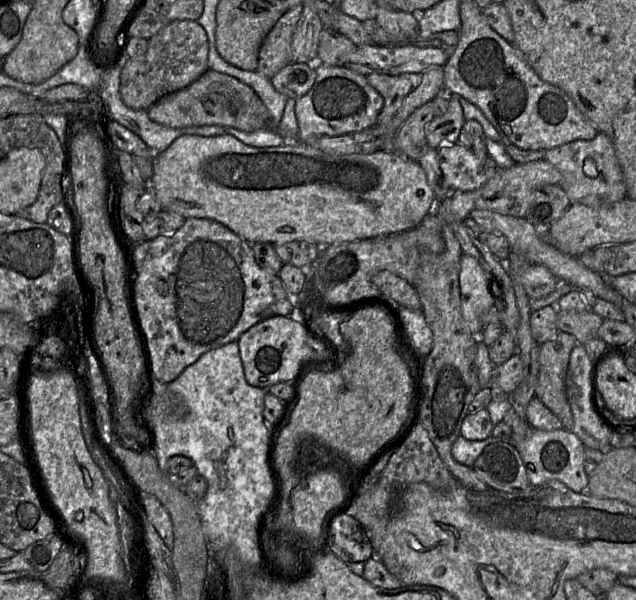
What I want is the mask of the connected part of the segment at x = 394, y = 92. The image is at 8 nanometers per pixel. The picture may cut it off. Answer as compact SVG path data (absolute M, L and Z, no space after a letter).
M371 73L366 75L366 79L384 100L375 125L385 125L394 117L403 99L418 86L420 74L388 75Z

